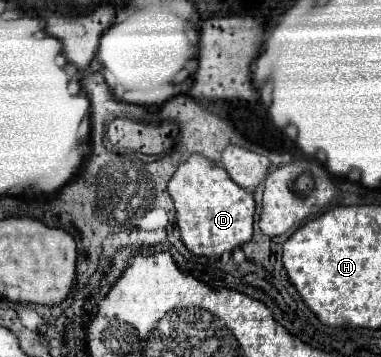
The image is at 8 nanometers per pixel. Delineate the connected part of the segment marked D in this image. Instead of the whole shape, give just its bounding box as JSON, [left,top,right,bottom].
[167,153,255,255]

